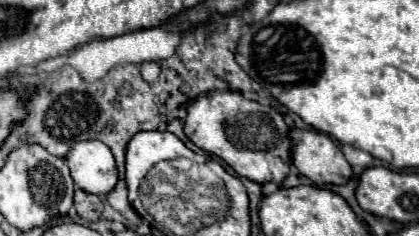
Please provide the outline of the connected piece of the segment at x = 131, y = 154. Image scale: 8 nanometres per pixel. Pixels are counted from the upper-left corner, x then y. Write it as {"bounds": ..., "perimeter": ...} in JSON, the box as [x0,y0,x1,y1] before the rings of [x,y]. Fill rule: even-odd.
{"bounds":[126,132,194,214],"perimeter":[[[138,132],[132,136],[130,144],[126,146],[126,184],[128,184],[128,198],[130,204],[142,214],[142,204],[138,200],[138,186],[148,174],[148,170],[160,160],[174,160],[174,158],[194,158],[192,150],[184,146],[180,138],[172,132]]]}

